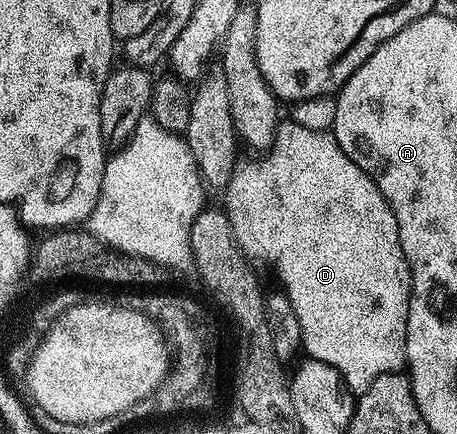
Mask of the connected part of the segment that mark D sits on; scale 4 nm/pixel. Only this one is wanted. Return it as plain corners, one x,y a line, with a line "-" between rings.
290,120
280,121
275,142
272,143
269,151
260,158
263,158
260,162
247,162
244,166
242,163
231,175
227,186
227,192
229,192
227,214
231,220
231,226
235,229
235,238
238,239
239,247
244,254
252,259
265,258
275,264
279,278
284,284
282,287
296,310
297,320
300,321
303,333
302,349
310,357
337,368
343,377
344,386
352,392
367,390
371,381
377,376
402,371
407,361
407,321
409,320
409,306
411,304
411,269
405,258
405,252
401,248
397,216
390,204
387,203
382,191
362,168
353,164
353,160
349,160
349,156
345,156
341,144
337,144
334,133
314,130
313,128
301,128
301,124

